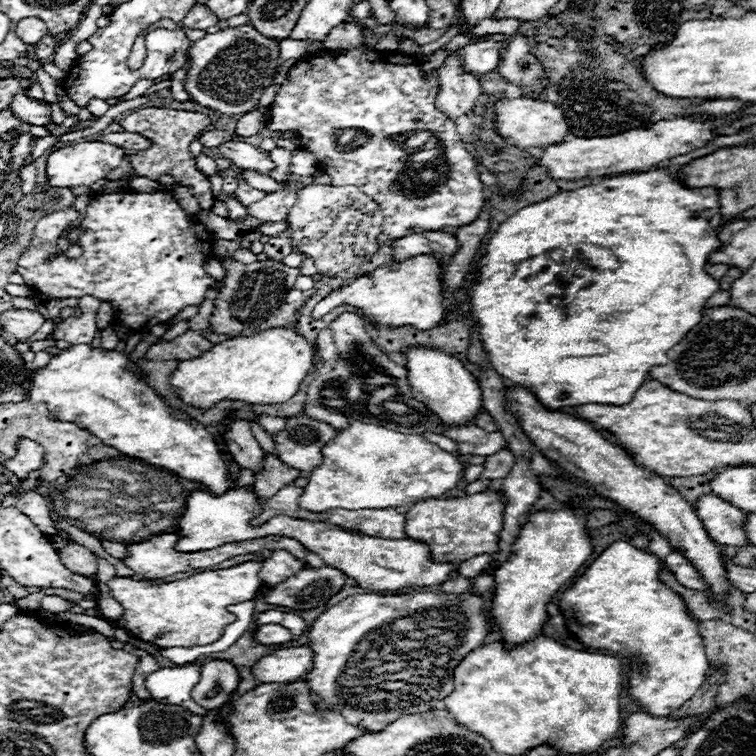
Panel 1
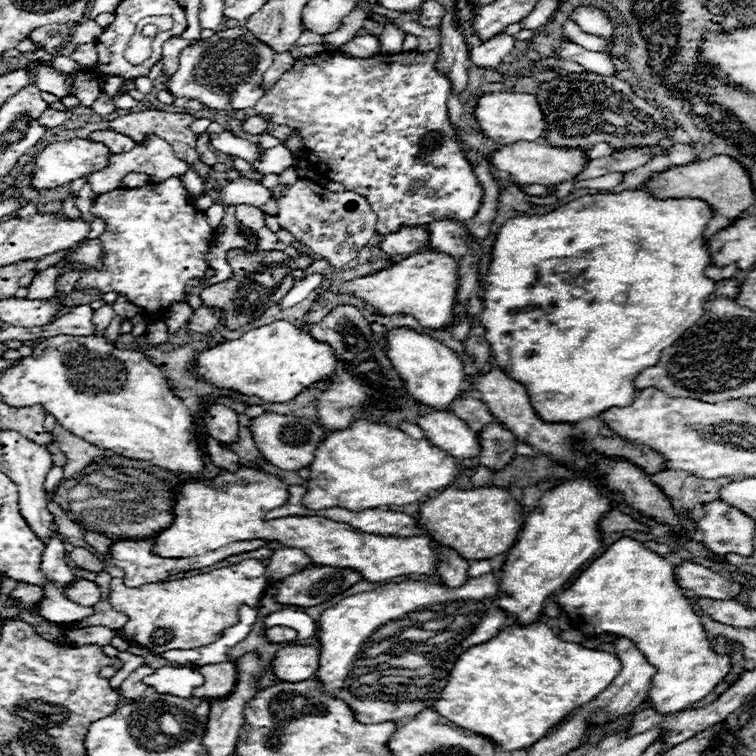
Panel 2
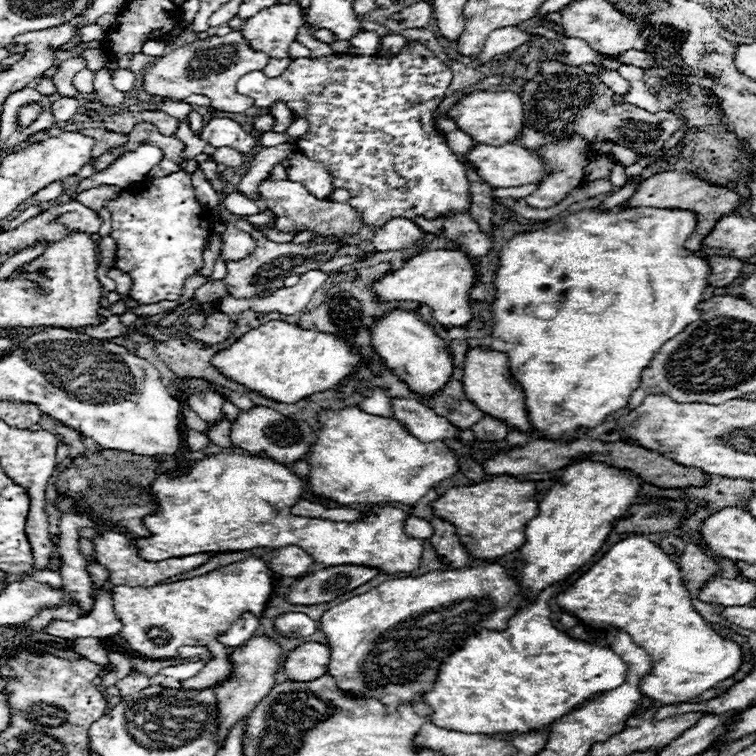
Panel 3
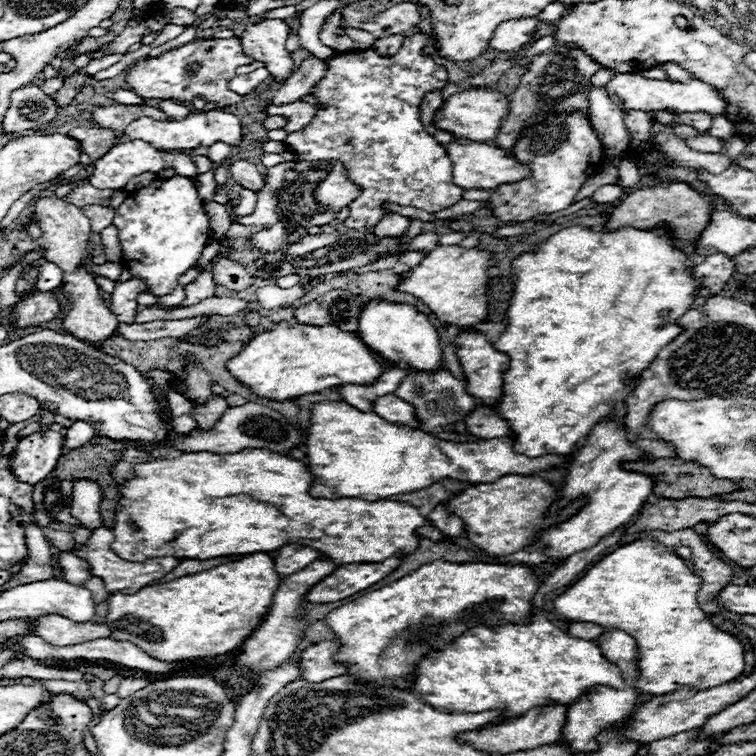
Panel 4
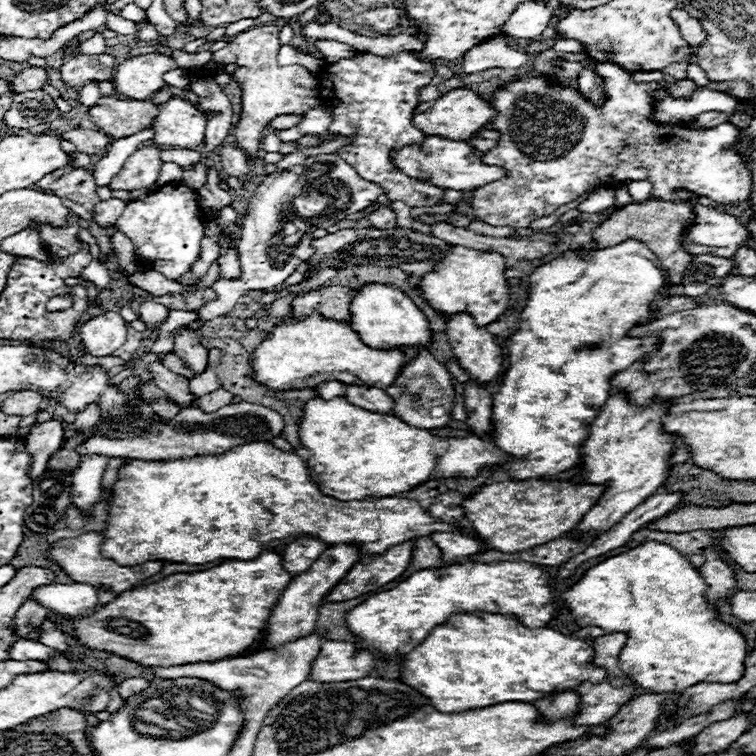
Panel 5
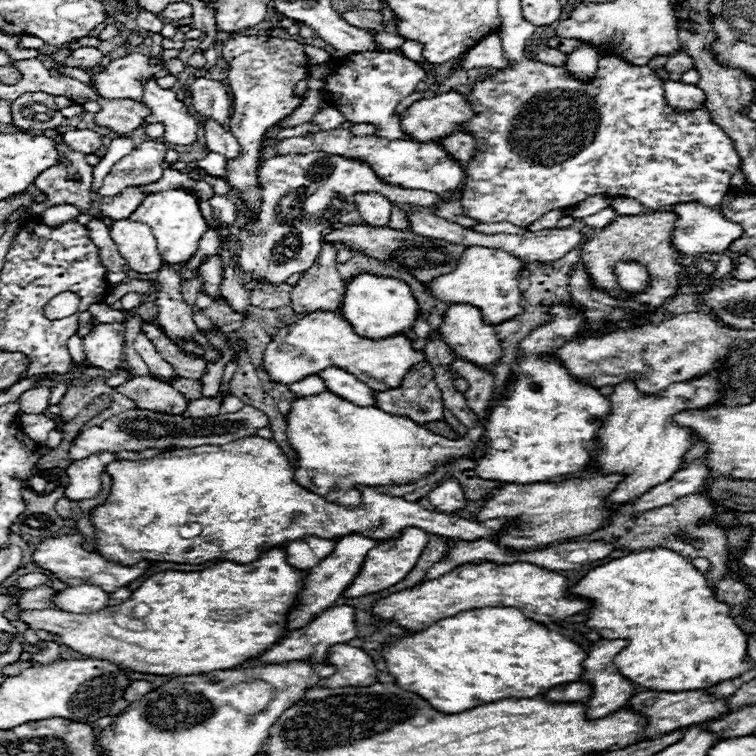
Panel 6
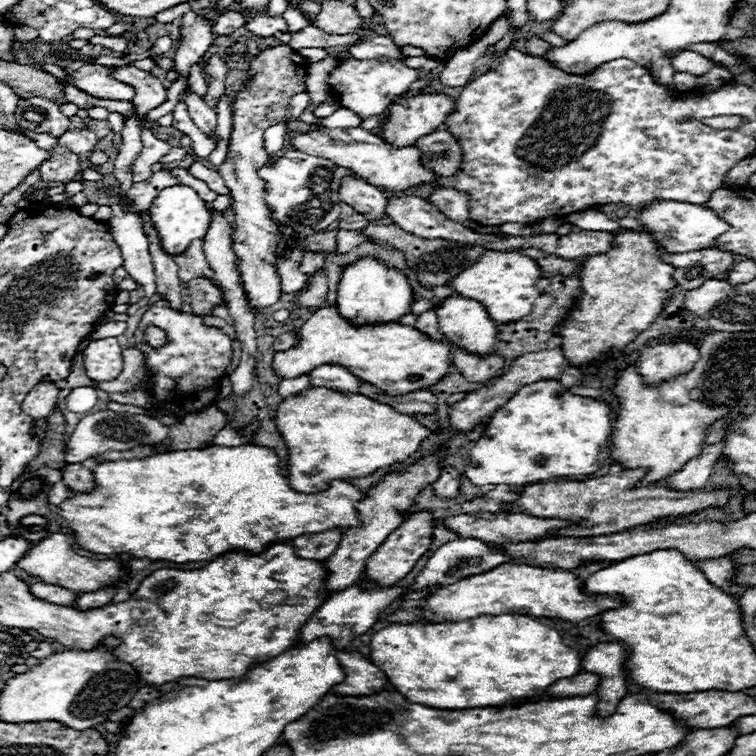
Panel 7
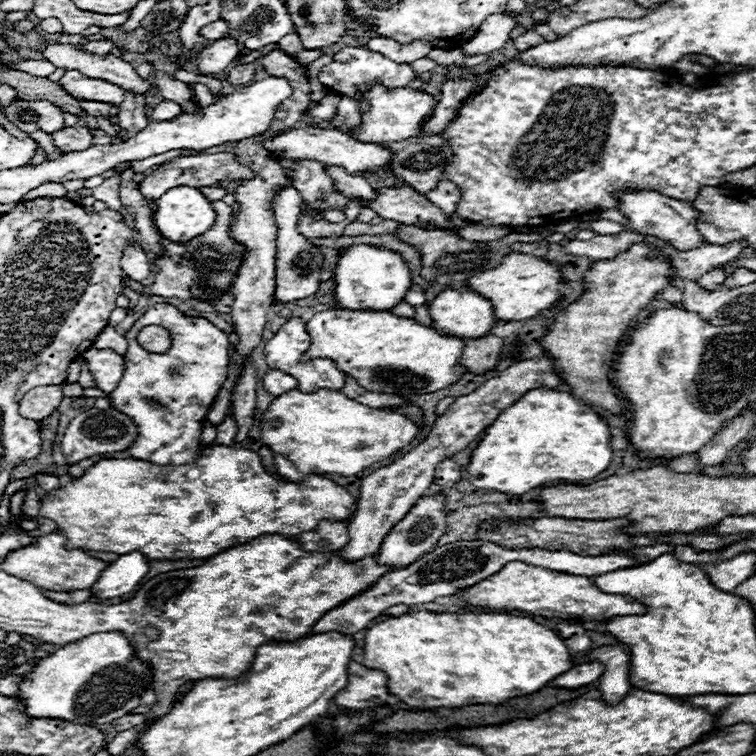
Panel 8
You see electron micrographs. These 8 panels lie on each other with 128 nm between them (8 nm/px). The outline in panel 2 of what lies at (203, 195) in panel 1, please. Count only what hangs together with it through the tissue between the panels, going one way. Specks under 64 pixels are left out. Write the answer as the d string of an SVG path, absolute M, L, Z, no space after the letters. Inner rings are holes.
M142 110L142 112L132 112L132 114L126 114L126 116L120 116L116 120L110 122L110 128L114 132L120 132L120 134L126 134L130 136L132 140L136 142L146 142L146 136L162 136L162 140L166 140L170 146L174 146L174 154L178 156L178 160L184 160L190 170L194 170L202 180L208 178L208 170L210 166L206 166L204 162L200 162L198 158L198 152L196 152L196 136L194 132L190 130L190 124L194 122L196 118L190 116L190 114L178 114L178 112L162 112L162 110Z

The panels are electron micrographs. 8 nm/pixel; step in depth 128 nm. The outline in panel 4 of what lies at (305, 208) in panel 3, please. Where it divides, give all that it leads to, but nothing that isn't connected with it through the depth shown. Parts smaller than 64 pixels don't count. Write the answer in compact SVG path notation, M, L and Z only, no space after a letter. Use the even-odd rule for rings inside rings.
M234 160L230 164L230 172L232 172L232 178L244 186L244 188L250 188L254 192L260 192L264 186L266 186L266 178L258 172L258 168L254 164L250 164L248 160Z

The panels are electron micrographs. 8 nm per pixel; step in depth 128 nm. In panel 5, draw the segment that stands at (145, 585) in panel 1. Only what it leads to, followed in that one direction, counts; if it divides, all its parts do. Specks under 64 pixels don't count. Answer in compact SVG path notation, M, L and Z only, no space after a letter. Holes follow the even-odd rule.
M270 550L254 560L226 560L204 572L178 572L160 582L126 590L92 616L74 620L74 638L90 650L106 650L144 666L176 666L234 658L264 636L270 610L290 580L292 576L282 568L282 556Z

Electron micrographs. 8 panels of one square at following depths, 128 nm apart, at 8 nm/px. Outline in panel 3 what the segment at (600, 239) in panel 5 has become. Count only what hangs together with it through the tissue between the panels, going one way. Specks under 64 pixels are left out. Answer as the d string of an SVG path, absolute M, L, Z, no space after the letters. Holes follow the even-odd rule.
M668 170L656 176L650 176L648 180L640 182L636 194L624 204L624 206L652 206L652 208L690 208L698 214L698 228L696 232L690 236L688 240L688 248L690 250L700 250L702 240L710 234L710 230L714 228L714 224L726 216L732 214L742 202L742 196L726 186L716 186L710 184L706 180L702 180L696 174L688 174L688 172L680 172L680 170Z

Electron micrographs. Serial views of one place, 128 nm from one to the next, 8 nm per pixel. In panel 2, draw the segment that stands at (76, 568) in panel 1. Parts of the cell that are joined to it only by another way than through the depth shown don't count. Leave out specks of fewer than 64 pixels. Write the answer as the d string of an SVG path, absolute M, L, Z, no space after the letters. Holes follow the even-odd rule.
M74 548L72 552L68 552L68 558L74 560L78 568L84 568L88 572L102 572L104 570L104 564L94 554L90 554L86 548Z

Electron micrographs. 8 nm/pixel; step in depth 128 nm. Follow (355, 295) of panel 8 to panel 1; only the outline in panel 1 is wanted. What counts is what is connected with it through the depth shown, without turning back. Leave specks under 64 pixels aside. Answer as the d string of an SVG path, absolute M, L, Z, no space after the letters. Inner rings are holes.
M412 348L406 352L406 360L414 398L422 400L430 410L434 410L444 424L472 424L478 412L484 410L482 390L476 378L454 356L434 348Z

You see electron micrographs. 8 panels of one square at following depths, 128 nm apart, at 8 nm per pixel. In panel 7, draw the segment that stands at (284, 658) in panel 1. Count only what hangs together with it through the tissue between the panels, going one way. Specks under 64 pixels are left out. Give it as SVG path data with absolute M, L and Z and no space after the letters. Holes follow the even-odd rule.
M338 652L338 662L346 672L346 680L336 684L330 692L346 694L346 696L362 696L374 694L386 686L386 674L370 664L360 652Z

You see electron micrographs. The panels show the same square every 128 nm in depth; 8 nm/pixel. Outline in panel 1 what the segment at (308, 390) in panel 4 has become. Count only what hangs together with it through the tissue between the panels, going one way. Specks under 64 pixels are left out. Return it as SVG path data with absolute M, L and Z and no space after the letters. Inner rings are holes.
M270 328L254 336L224 340L198 358L180 360L178 368L174 370L174 376L170 376L170 384L174 384L174 390L186 404L192 404L202 410L210 410L220 400L240 400L246 404L282 404L298 392L304 376L314 366L314 358L314 348L302 336L288 328Z

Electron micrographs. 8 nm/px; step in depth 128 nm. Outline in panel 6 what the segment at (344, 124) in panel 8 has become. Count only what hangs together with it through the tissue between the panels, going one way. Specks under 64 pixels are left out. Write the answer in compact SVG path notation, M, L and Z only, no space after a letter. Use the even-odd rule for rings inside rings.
M322 106L316 116L312 118L312 124L318 126L320 130L332 130L332 128L338 128L342 122L346 122L346 118L340 116L340 112L332 106Z

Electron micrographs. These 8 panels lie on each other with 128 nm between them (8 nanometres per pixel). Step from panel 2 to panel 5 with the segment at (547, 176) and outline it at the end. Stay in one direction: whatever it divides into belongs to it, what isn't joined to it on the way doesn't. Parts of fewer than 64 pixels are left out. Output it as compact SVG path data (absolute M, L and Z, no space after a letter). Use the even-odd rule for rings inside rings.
M428 136L422 146L404 146L402 150L394 152L394 162L400 166L408 176L418 176L422 180L428 180L434 186L446 188L446 190L476 190L480 186L486 186L498 178L506 176L504 168L494 168L488 164L482 164L482 154L470 148L470 144L460 140L448 140L440 136Z

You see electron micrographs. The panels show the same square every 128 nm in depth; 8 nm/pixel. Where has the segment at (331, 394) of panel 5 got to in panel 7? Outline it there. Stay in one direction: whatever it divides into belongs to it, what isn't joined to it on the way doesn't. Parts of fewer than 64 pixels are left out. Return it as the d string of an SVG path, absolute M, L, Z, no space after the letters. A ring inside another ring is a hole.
M300 376L300 378L294 378L294 380L280 380L280 388L278 388L278 394L282 398L292 398L304 390L310 390L310 380L308 376Z

